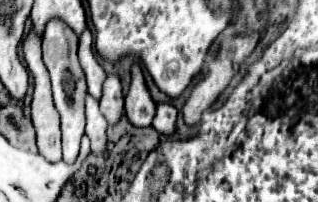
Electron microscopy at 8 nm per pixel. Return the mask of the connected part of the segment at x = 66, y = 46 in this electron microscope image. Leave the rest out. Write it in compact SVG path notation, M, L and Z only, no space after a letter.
M49 19L43 33L43 63L51 75L53 101L61 115L61 133L63 133L63 161L73 163L79 153L79 141L85 133L85 75L77 61L77 35L61 19Z

